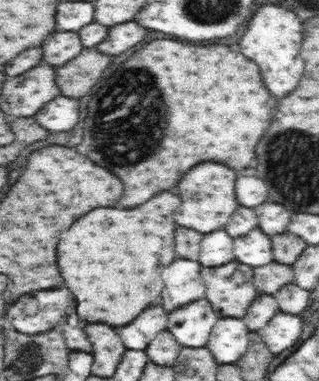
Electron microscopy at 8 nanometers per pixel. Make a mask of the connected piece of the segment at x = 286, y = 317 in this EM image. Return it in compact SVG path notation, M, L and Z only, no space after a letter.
M277 312L271 320L259 330L261 338L273 354L281 354L289 348L295 348L301 336L301 318L295 314Z

